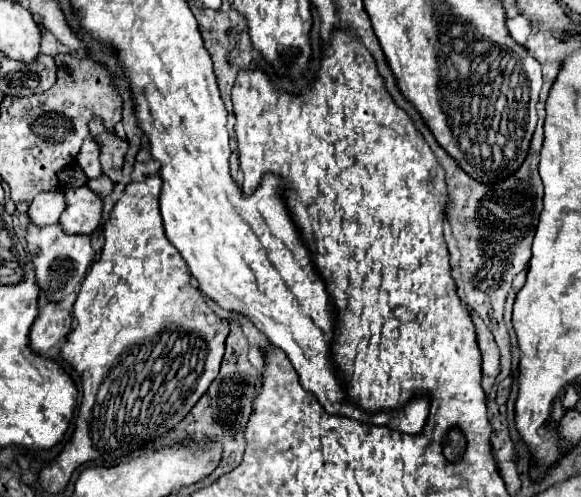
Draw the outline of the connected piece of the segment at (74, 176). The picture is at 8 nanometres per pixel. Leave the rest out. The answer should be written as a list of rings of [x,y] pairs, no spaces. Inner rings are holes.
[[[77,164],[73,168],[61,170],[59,172],[59,180],[61,180],[63,186],[83,186],[83,184],[87,184],[87,176]]]

